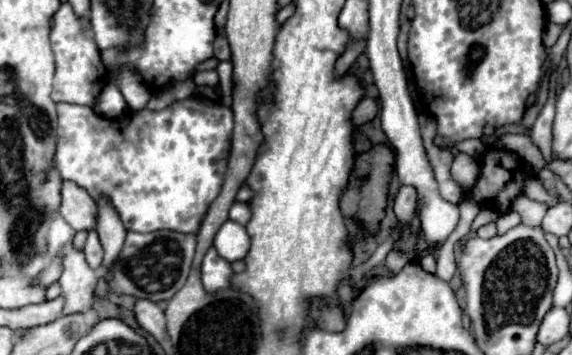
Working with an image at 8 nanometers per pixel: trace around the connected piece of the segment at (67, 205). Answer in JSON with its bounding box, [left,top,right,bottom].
[60,181,98,231]

